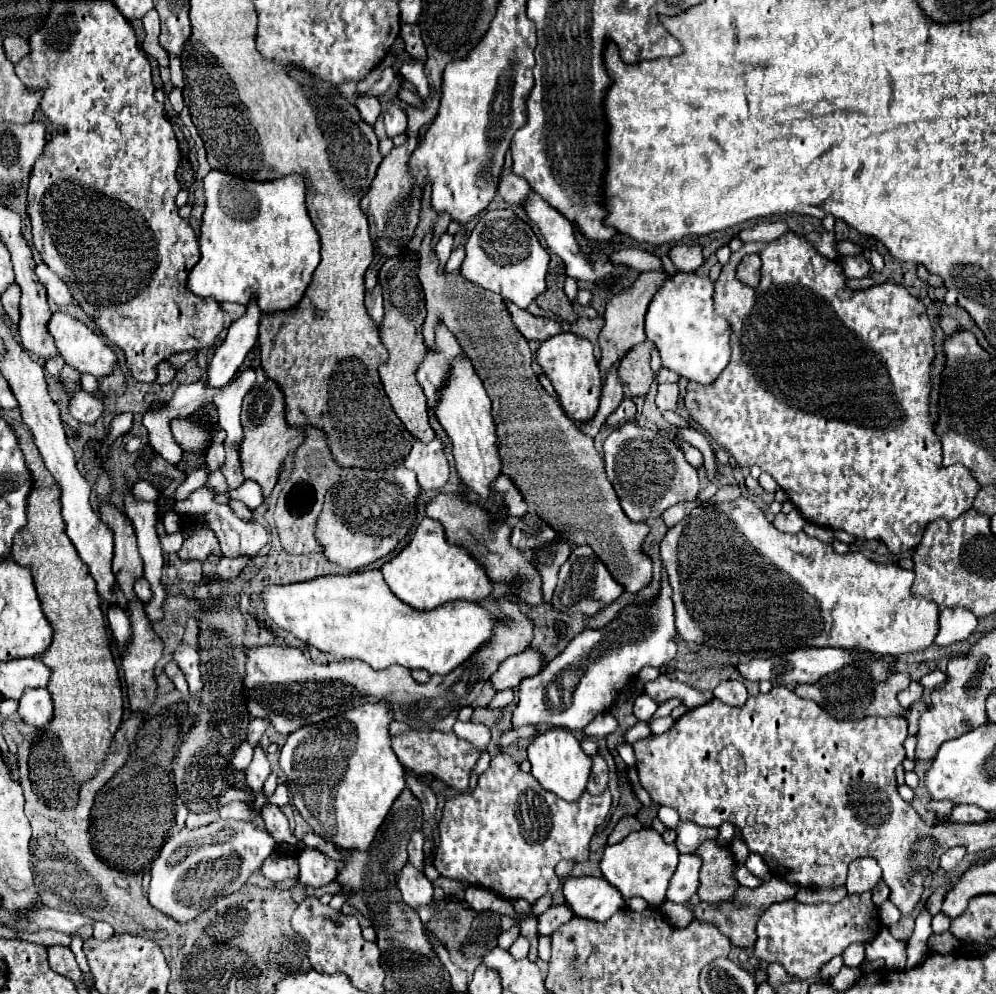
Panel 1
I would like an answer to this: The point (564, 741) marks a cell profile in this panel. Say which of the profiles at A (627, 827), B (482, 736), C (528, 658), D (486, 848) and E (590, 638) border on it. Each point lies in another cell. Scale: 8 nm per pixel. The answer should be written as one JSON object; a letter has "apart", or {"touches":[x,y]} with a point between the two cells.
{"A":"apart","B":"apart","C":"apart","D":{"touches":[553,791]},"E":{"touches":[566,728]}}

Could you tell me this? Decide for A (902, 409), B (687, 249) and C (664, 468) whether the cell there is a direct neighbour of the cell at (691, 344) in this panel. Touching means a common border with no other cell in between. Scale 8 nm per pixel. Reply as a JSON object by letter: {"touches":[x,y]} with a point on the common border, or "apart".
{"A":{"touches":[730,339]},"B":{"touches":[687,271]},"C":"apart"}

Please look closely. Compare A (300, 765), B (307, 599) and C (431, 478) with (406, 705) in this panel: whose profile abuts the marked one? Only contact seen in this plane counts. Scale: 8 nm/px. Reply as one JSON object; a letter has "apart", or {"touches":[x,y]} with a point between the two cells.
{"A":{"touches":[345,712]},"B":{"touches":[371,666]},"C":"apart"}

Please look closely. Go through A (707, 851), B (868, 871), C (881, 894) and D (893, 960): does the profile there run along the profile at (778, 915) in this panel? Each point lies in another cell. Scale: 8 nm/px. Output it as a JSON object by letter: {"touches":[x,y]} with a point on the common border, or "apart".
{"A":"apart","B":{"touches":[859,893]},"C":{"touches":[872,900]},"D":{"touches":[874,937]}}

